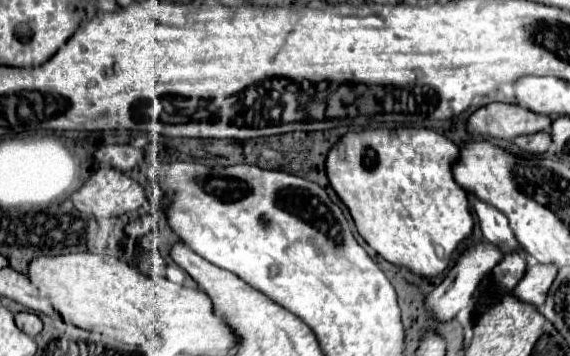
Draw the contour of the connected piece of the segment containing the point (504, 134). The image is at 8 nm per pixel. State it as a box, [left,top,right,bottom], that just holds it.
[469,104,553,138]

